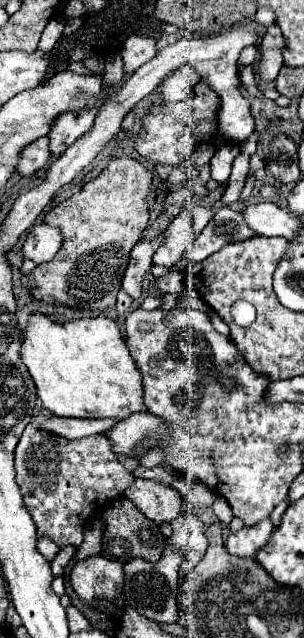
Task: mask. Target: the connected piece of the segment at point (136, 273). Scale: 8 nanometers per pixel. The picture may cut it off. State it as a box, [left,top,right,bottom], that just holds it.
[122,230,166,300]

